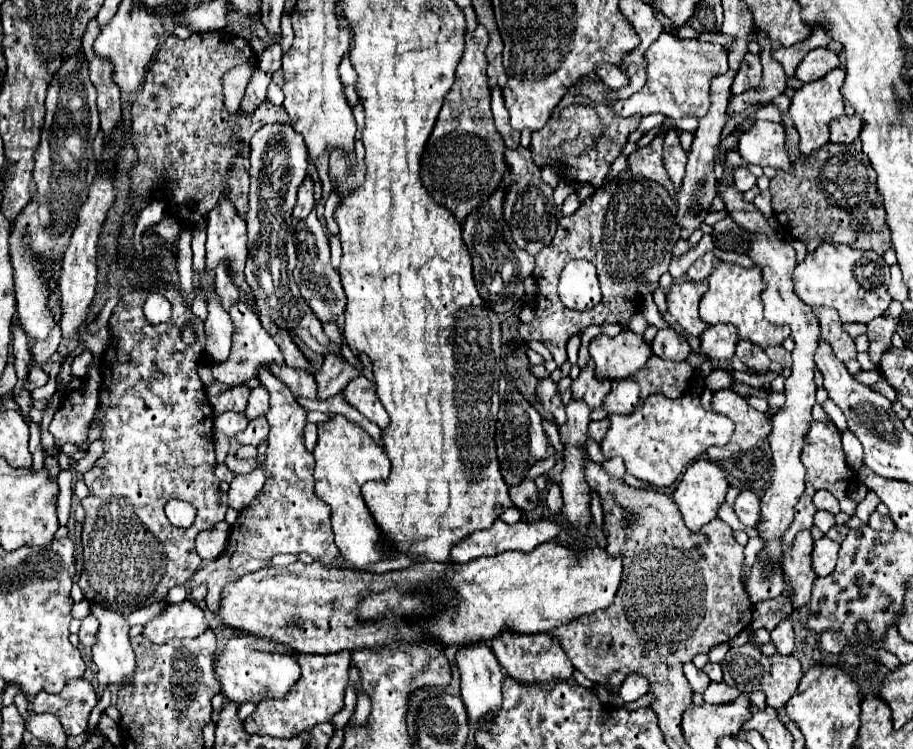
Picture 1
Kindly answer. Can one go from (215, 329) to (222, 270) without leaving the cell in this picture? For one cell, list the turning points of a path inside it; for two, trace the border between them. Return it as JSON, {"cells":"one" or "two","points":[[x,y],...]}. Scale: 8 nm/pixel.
{"cells":"two","points":[[216,293],[221,297],[222,307],[226,311],[228,311]]}

